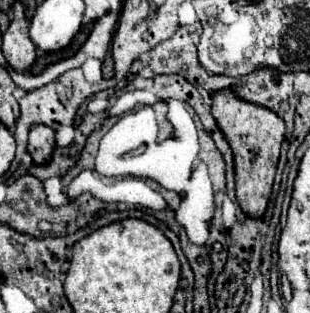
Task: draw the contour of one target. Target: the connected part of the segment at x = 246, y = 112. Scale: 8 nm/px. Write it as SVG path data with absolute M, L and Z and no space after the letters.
M217 91L213 93L213 105L211 113L219 123L219 129L225 133L233 157L235 157L235 183L237 183L237 201L249 217L263 217L273 179L275 179L275 169L279 161L279 149L283 143L283 133L285 133L285 123L275 115L275 111L267 111L267 107L259 107L253 103L247 103L239 99L233 91Z

